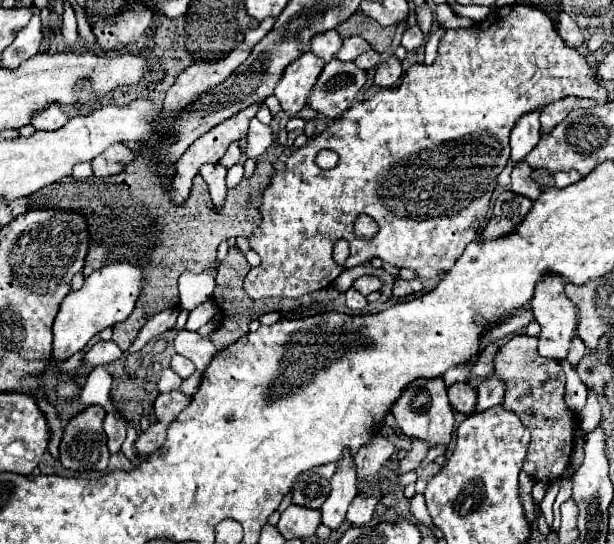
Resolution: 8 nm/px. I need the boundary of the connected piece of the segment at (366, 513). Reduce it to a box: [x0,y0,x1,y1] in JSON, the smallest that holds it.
[348,484,380,526]

